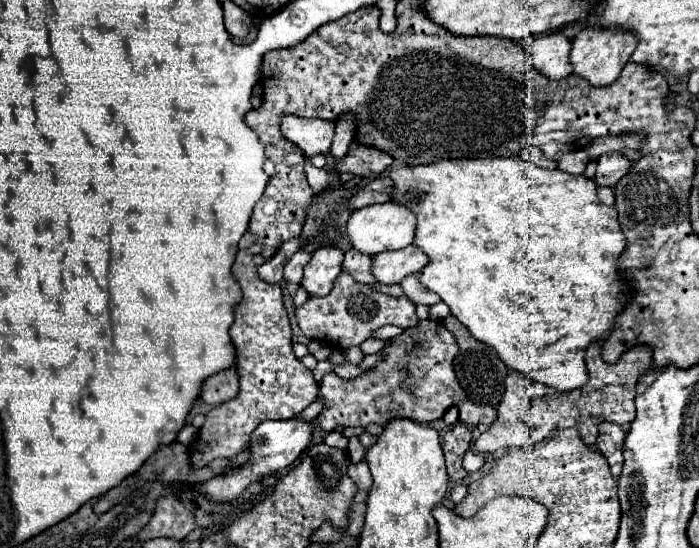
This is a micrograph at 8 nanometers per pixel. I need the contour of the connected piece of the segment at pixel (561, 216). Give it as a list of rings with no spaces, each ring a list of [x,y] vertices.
[[[521,156],[511,158],[457,158],[457,160],[439,160],[433,164],[419,164],[419,166],[407,166],[407,168],[393,168],[387,172],[389,180],[393,182],[391,202],[401,204],[409,208],[417,216],[417,230],[413,244],[423,250],[429,256],[429,264],[421,268],[415,276],[423,286],[427,286],[431,292],[439,294],[439,298],[451,308],[451,314],[475,336],[477,340],[491,344],[499,358],[513,370],[523,372],[527,378],[541,382],[545,386],[551,386],[559,392],[569,392],[575,388],[581,388],[587,378],[587,366],[585,366],[585,348],[593,340],[603,340],[607,330],[611,328],[611,322],[615,320],[615,314],[623,308],[627,300],[627,284],[619,278],[617,272],[617,256],[625,250],[625,236],[617,222],[617,212],[613,206],[605,206],[597,198],[597,186],[593,180],[585,176],[567,174],[561,170],[545,170],[539,168]]]

